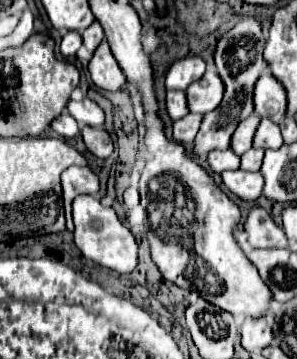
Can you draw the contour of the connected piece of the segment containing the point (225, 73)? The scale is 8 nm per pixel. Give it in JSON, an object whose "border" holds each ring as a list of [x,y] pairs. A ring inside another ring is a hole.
{"border":[[[254,16],[240,20],[234,28],[230,28],[226,34],[220,36],[214,52],[214,62],[226,86],[226,92],[224,92],[222,104],[216,110],[204,114],[202,128],[194,140],[194,156],[206,156],[214,148],[228,148],[238,122],[246,120],[246,116],[254,112],[254,84],[258,76],[268,68],[268,62],[262,56],[264,44],[266,44],[266,38],[262,32],[262,22],[260,18],[254,18]]]}

